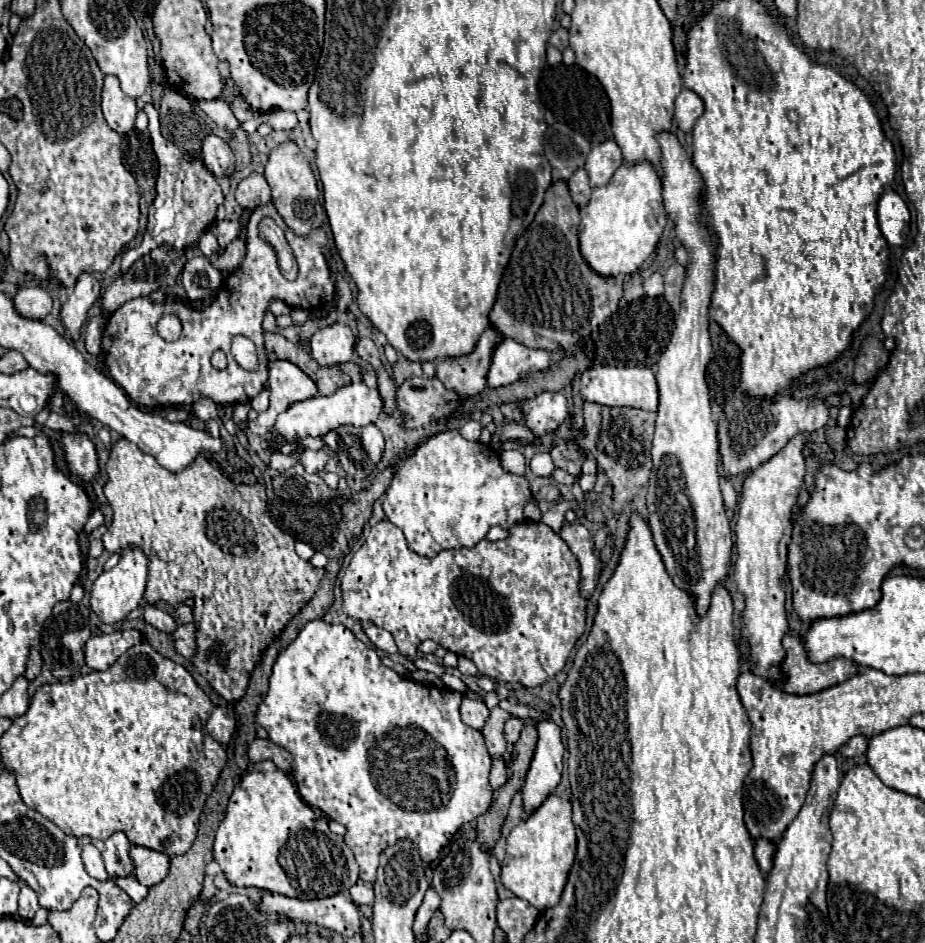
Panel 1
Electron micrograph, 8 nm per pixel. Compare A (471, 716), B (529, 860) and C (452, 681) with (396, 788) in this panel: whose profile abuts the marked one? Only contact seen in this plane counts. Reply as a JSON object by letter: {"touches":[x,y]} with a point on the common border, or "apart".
{"A":{"touches":[463,721]},"B":"apart","C":{"touches":[452,690]}}

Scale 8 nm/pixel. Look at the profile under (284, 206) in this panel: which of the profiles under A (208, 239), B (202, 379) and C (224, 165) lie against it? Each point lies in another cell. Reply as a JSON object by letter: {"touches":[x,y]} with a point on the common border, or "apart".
{"A":"apart","B":{"touches":[285,222]},"C":"apart"}

